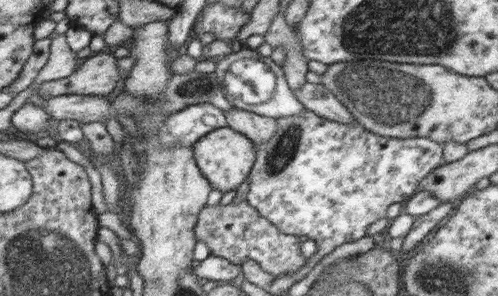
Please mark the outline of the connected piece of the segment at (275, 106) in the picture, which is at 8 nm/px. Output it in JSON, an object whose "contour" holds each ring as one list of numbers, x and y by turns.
{"contour":[[277,64,270,69,273,76,275,76,275,87,272,96,263,103,251,104,250,112,274,120,279,117,299,115,304,111,304,107,297,101,292,90,287,86,282,69,279,69]]}

